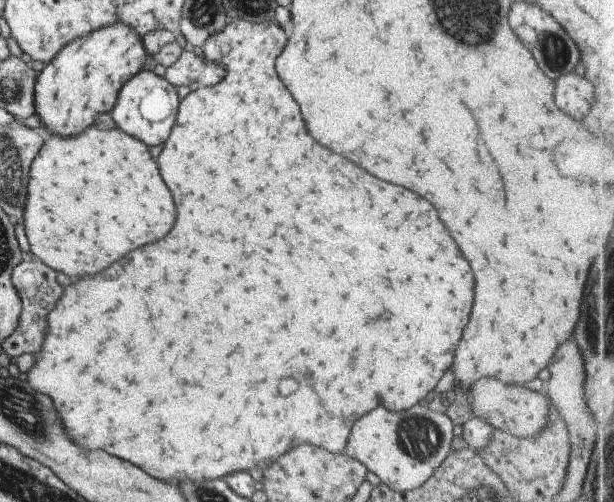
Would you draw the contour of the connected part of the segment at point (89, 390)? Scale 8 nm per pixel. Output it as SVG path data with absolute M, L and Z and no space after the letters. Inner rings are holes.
M233 19L228 22L224 27L224 30L213 34L207 38L205 45L202 48L203 56L206 59L215 60L218 63L227 66L227 73L224 80L217 83L216 85L209 87L202 87L191 91L179 104L179 111L164 147L160 153L158 160L158 168L160 168L160 174L164 178L164 182L168 184L170 192L174 194L174 202L176 202L176 208L178 208L178 220L174 224L174 228L170 230L170 234L166 238L162 238L160 242L154 242L150 246L142 246L134 252L130 252L126 258L118 260L116 264L112 264L108 270L96 274L96 276L86 276L81 279L74 280L71 285L63 289L62 296L59 301L55 304L54 310L51 310L46 316L46 324L48 324L48 330L44 334L44 344L40 348L40 352L34 352L32 354L35 358L34 366L26 372L28 376L28 382L32 386L33 390L38 394L44 394L49 396L54 402L54 408L58 410L60 414L60 420L64 424L64 428L70 432L70 436L76 440L76 444L80 444L82 448L102 448L122 460L128 460L146 471L146 474L153 476L154 478L160 479L161 481L168 482L179 482L180 481L197 481L200 479L214 480L224 479L227 474L236 471L252 471L254 469L266 470L270 464L275 460L278 460L286 450L290 448L296 448L300 444L314 444L314 446L322 446L323 449L329 450L334 454L342 454L345 452L347 445L348 434L350 434L350 428L352 424L362 418L364 414L368 414L370 410L374 410L376 406L386 406L388 410L396 412L398 408L400 410L408 410L414 405L418 405L418 402L424 402L428 392L440 382L440 378L444 376L444 372L450 368L452 360L454 360L454 350L462 338L462 332L464 332L464 326L468 322L468 314L472 310L472 298L474 298L474 276L472 276L472 270L470 270L470 264L466 262L466 258L462 256L462 252L458 250L456 242L450 238L446 226L424 226L424 224L442 224L442 220L438 218L434 206L430 206L430 202L426 202L424 198L420 198L418 194L402 188L402 186L394 186L394 184L388 184L388 182L382 182L382 180L376 180L374 176L362 172L360 168L356 168L352 162L348 162L346 158L330 152L328 148L316 144L316 140L308 134L306 130L306 124L300 116L300 108L296 104L296 100L290 96L288 88L282 84L282 80L278 78L278 73L275 69L276 59L279 54L284 50L286 46L287 38L284 33L284 29L278 25L276 20L272 22L248 22L242 19ZM430 234L430 248L426 250L416 250L416 246L422 246L422 238Z

